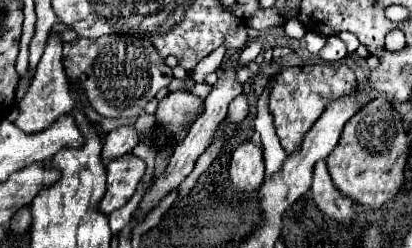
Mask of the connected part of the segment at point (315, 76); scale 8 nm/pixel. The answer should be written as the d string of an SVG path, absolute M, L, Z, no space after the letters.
M320 63L306 67L286 67L276 77L270 95L270 113L274 115L274 127L280 137L280 145L290 155L300 149L304 133L318 121L326 105L338 97L356 93L356 75L344 63Z

